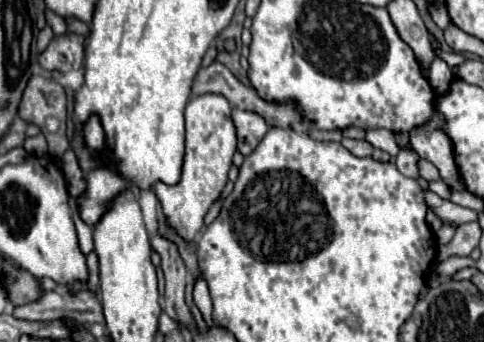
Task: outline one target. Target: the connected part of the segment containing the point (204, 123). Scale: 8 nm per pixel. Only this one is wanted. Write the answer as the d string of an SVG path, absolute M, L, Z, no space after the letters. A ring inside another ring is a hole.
M208 93L190 99L186 105L186 155L180 183L154 185L154 193L166 217L166 225L172 227L186 243L196 239L196 233L204 227L204 217L210 205L220 197L224 185L228 183L228 171L236 153L236 129L230 111L232 107L222 95Z

